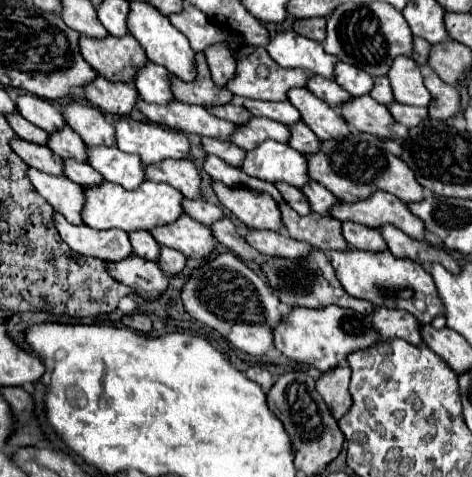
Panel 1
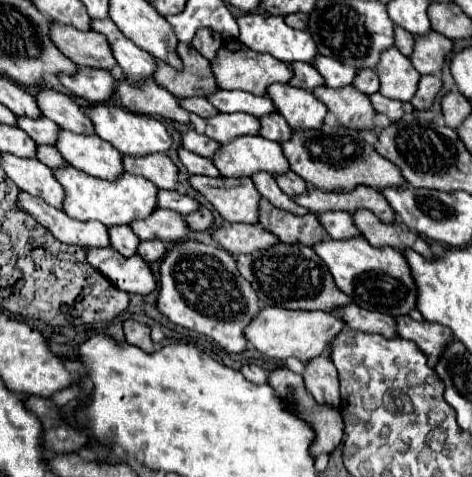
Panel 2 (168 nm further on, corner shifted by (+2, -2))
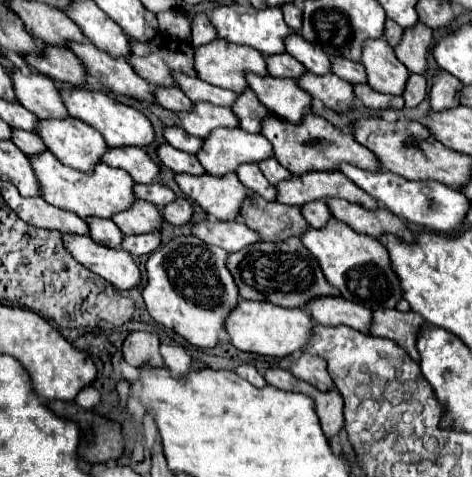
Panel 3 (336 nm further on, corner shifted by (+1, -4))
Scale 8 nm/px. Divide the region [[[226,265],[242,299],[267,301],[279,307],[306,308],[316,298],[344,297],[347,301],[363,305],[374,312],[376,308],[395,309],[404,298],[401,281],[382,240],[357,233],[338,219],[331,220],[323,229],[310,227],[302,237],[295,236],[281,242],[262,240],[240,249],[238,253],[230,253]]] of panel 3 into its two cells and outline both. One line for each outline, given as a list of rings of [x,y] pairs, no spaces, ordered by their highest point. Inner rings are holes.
[[[338,219],[331,220],[323,229],[310,227],[300,239],[317,259],[331,286],[340,291],[340,297],[347,301],[363,305],[374,312],[376,308],[395,309],[404,298],[401,281],[382,240],[357,233]]]
[[[291,237],[281,242],[265,242],[262,240],[240,249],[238,253],[228,254],[226,265],[233,280],[235,280],[242,299],[267,301],[285,308],[306,308],[306,305],[316,298],[340,297],[341,295],[340,291],[331,286],[330,281],[325,278],[317,259],[303,245],[300,237]]]

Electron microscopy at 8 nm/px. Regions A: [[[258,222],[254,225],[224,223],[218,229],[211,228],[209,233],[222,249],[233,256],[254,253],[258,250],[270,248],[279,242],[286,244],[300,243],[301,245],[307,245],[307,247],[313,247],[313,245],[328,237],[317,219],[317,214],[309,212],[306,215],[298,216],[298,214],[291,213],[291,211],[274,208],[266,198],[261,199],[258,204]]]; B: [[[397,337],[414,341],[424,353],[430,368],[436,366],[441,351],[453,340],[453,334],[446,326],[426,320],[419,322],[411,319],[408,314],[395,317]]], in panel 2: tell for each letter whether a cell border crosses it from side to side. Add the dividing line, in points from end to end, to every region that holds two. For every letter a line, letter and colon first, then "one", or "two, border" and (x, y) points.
A: two, border (258, 224), (271, 232), (279, 241)
B: one

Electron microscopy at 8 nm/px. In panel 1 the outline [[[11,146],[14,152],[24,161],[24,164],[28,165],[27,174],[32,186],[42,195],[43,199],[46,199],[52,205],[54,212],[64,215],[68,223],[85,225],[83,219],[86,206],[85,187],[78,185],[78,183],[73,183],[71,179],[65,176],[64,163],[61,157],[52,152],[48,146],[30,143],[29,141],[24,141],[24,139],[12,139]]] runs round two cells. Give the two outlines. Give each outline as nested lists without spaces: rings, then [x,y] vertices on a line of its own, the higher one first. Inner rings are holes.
[[[19,138],[12,139],[11,146],[29,168],[45,172],[47,175],[65,176],[63,160],[48,146],[37,145]]]
[[[28,168],[27,174],[32,186],[52,205],[54,212],[64,215],[68,223],[85,225],[83,219],[86,206],[85,187],[73,183],[67,176],[47,175],[34,168]]]

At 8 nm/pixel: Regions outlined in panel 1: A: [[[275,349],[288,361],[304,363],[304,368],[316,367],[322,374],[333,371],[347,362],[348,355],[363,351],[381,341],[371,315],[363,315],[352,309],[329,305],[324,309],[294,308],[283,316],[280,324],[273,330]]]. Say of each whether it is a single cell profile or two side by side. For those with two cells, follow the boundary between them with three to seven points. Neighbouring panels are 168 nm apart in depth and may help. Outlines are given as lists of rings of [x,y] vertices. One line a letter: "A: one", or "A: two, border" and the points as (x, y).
A: one

